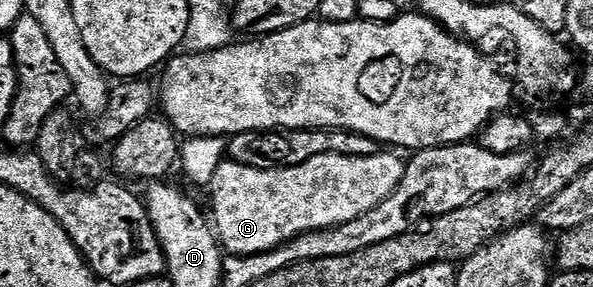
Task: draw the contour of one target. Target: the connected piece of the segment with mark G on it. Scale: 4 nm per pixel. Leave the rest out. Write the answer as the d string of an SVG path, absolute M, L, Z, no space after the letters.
M381 153L371 155L370 157L346 157L345 155L323 155L322 157L314 157L310 161L306 161L297 167L287 167L286 169L278 169L277 171L267 171L266 169L254 169L247 167L241 163L226 161L222 165L218 165L218 173L214 173L214 181L210 188L212 194L212 215L210 211L210 219L214 224L214 230L220 240L220 246L229 255L252 255L260 254L263 251L274 250L276 247L288 243L294 237L298 237L302 233L310 233L311 231L321 231L327 227L337 227L346 221L354 221L354 217L362 217L362 213L370 213L370 209L374 209L382 201L386 201L386 197L390 197L390 193L394 193L394 189L402 181L405 160L399 159L399 154Z

